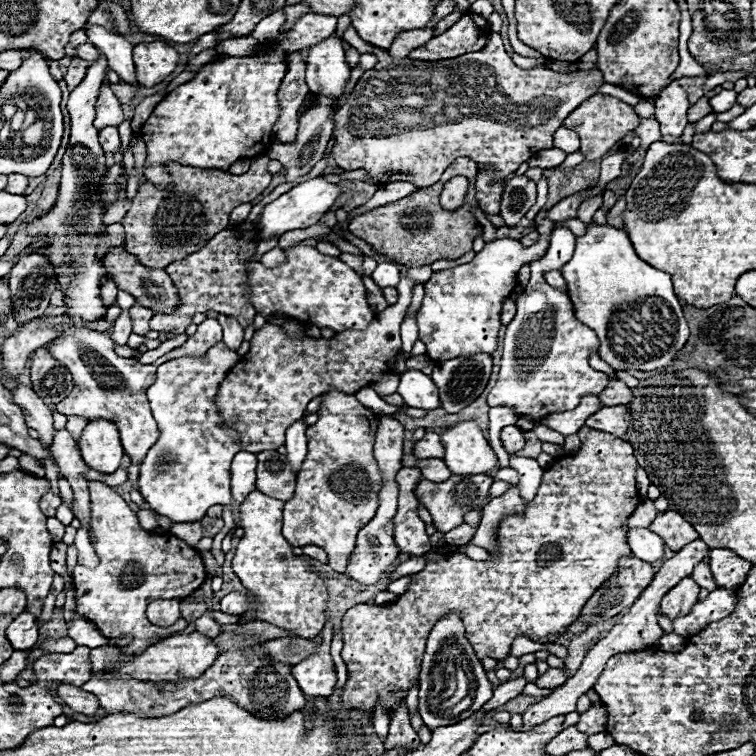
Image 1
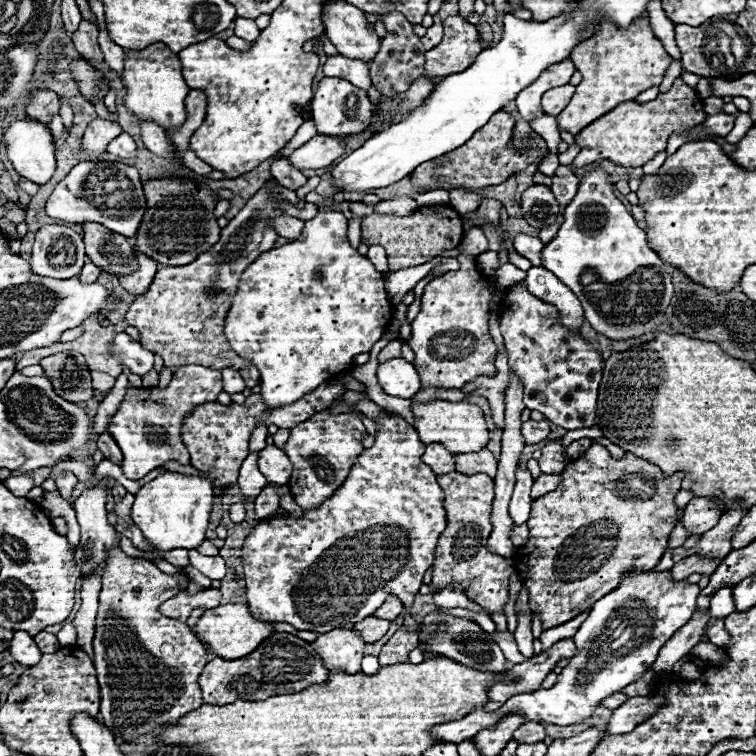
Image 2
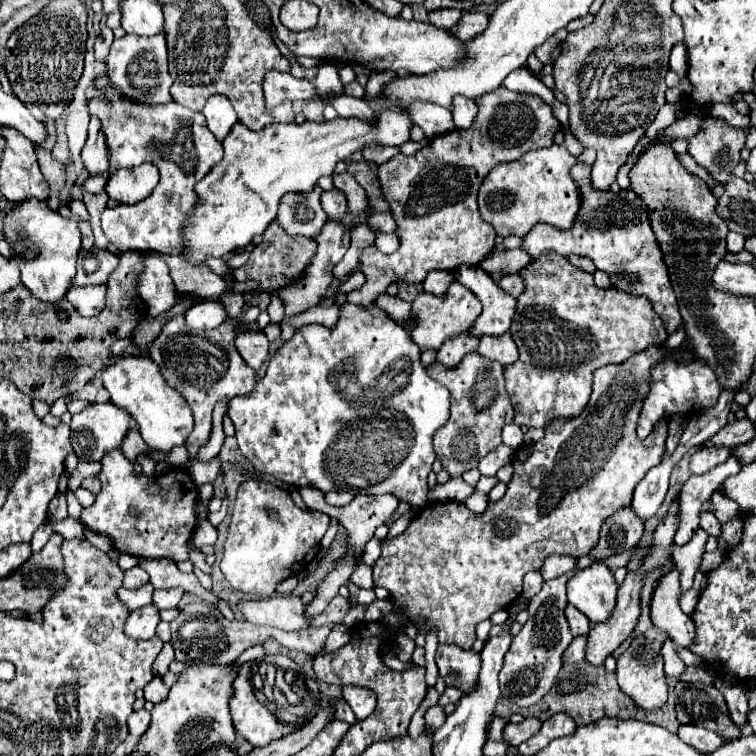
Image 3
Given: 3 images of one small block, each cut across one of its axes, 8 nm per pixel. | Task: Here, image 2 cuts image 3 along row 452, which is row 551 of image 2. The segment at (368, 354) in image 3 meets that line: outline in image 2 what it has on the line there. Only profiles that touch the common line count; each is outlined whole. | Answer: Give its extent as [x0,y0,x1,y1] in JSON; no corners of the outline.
[242,414,446,632]

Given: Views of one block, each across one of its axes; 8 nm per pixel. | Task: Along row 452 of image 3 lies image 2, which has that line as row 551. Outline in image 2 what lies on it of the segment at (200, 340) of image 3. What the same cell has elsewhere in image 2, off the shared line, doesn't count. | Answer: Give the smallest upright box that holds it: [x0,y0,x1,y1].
[188,550,226,580]

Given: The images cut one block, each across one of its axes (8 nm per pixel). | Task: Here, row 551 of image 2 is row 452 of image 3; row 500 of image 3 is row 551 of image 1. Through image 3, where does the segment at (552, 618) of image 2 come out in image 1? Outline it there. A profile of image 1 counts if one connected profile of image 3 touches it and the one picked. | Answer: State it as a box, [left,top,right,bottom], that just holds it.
[342,426,642,716]

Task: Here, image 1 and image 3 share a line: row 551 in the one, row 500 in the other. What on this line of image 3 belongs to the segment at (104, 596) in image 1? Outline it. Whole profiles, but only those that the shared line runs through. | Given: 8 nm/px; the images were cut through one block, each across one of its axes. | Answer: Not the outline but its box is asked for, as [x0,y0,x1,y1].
[80,448,198,560]

